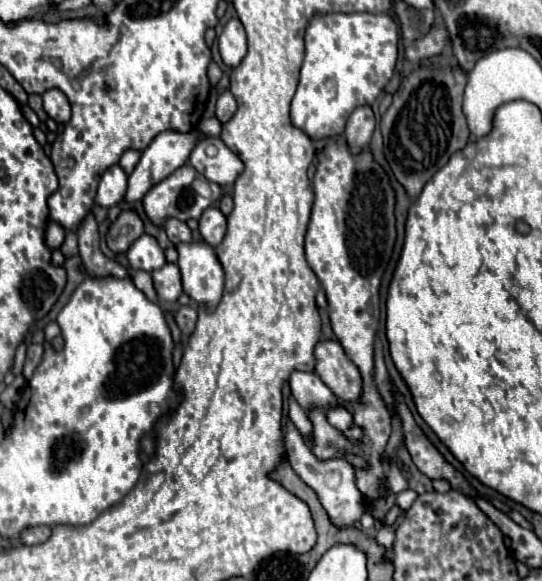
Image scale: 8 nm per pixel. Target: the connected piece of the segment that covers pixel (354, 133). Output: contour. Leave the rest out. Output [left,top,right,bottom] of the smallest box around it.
[344,105,376,153]

